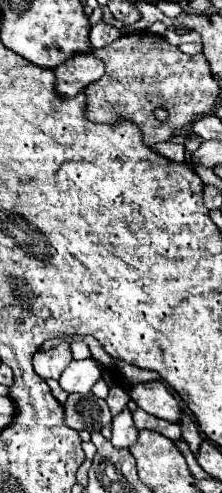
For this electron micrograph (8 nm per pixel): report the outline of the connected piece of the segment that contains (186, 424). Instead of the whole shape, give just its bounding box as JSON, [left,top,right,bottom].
[180,413,204,457]

